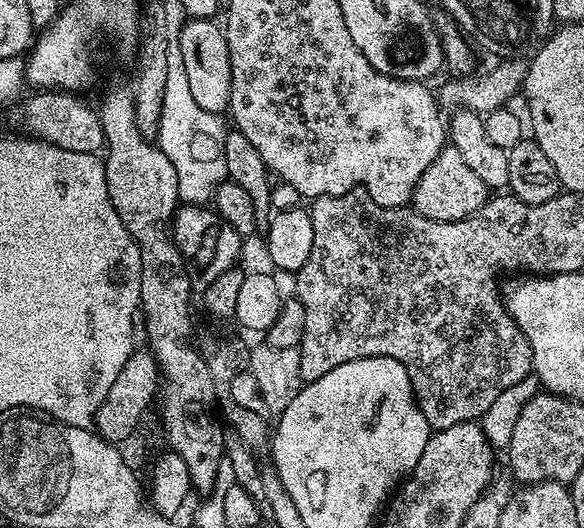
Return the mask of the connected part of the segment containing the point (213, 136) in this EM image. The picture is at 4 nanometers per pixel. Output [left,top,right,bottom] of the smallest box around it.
[155,42,226,176]

